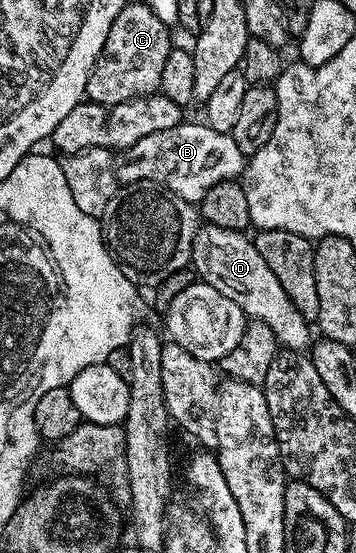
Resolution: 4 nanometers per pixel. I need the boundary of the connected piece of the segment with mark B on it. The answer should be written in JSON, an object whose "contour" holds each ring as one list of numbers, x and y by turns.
{"contour":[[182,121,167,131,155,131,155,135,147,135,147,139,139,139,139,143,120,150,113,162,113,170,121,185,154,181,166,185,187,201,199,203,215,184,236,180,246,164,247,159,236,146,232,134,217,132,203,121]]}

